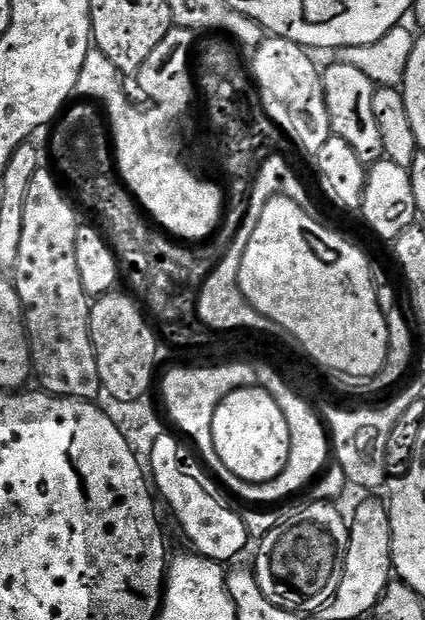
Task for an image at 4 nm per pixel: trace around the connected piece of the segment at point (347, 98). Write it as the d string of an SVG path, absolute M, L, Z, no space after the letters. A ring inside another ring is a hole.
M338 60L332 62L332 66L324 65L321 70L331 133L334 137L347 141L364 166L369 168L374 162L384 161L381 131L377 129L377 119L373 117L373 96L377 87L369 80L369 76L352 65Z

